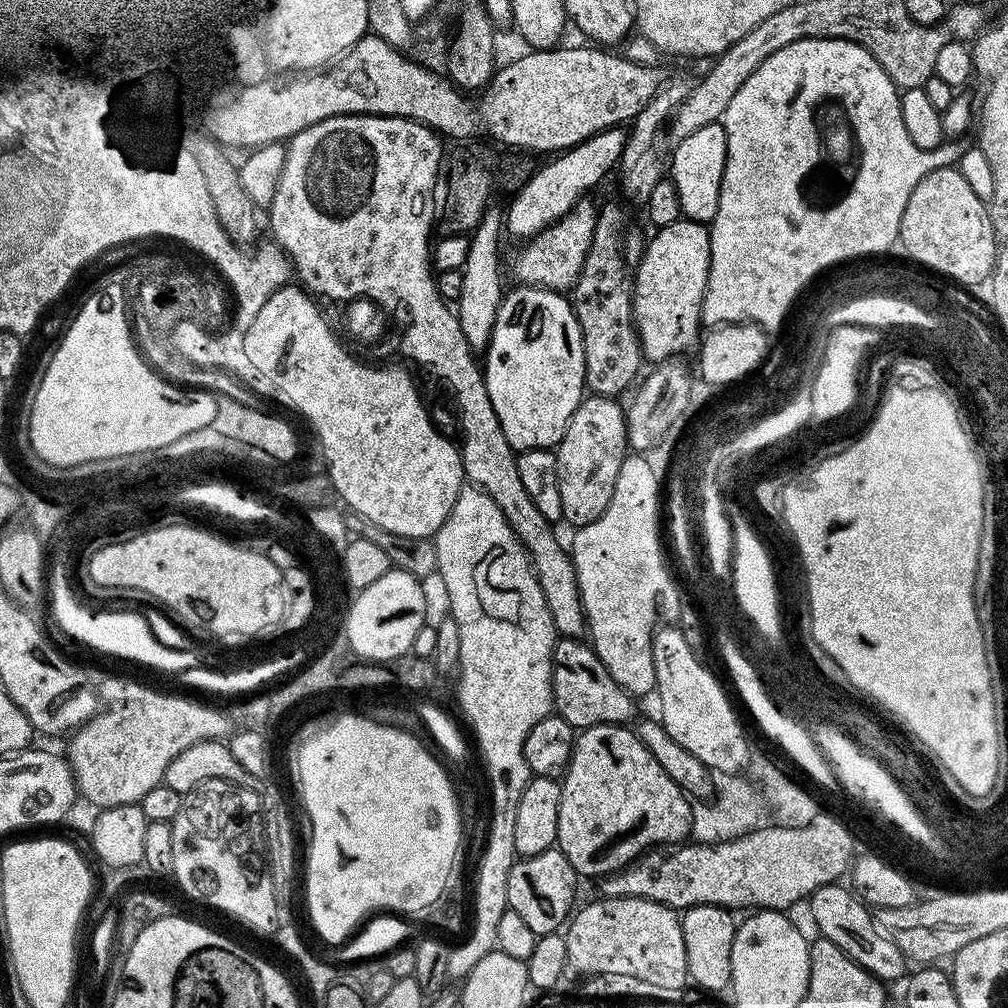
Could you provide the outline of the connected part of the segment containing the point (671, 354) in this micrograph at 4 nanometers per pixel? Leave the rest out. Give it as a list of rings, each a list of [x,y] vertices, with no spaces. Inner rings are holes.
[[[681,218],[670,226],[659,229],[657,236],[647,241],[644,257],[636,271],[636,294],[632,298],[632,310],[636,330],[640,333],[643,355],[652,362],[668,362],[680,358],[683,352],[697,347],[702,340],[702,313],[704,292],[708,288],[708,271],[712,268],[712,237],[709,229],[696,220]]]

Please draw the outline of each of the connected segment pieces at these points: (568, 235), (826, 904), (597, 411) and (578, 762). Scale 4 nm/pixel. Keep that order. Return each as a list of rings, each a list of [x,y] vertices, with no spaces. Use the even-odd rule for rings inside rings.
[[[588,198],[579,200],[572,211],[523,245],[525,248],[517,254],[516,261],[512,264],[512,272],[520,279],[517,281],[521,285],[551,288],[558,293],[563,293],[575,285],[580,271],[584,268],[596,230],[598,208],[590,201]]]
[[[840,882],[827,884],[814,890],[807,899],[821,937],[834,942],[838,950],[842,950],[851,960],[858,962],[858,966],[862,966],[870,975],[877,976],[881,982],[900,979],[903,981],[906,976],[906,957],[902,950],[898,950],[898,946],[894,946],[894,942],[880,931],[869,905],[865,904],[851,887],[843,888],[842,885]]]
[[[585,395],[566,426],[562,442],[554,449],[558,466],[558,494],[562,494],[563,523],[572,524],[573,529],[594,522],[604,513],[606,506],[610,506],[618,470],[630,452],[628,417],[625,409],[620,409],[620,402],[610,396]]]
[[[622,724],[590,726],[575,737],[572,757],[562,777],[556,844],[560,852],[570,858],[570,866],[574,866],[577,877],[603,878],[623,871],[649,850],[664,846],[660,844],[676,846],[687,841],[692,830],[692,810],[689,797],[676,785],[674,778],[658,766],[658,758],[650,754],[631,727]]]

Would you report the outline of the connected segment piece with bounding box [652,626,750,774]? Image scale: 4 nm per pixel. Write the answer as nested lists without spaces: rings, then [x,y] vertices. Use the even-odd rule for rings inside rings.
[[[676,626],[657,627],[652,638],[652,657],[656,675],[654,696],[660,699],[658,719],[664,725],[666,734],[670,734],[670,738],[674,738],[674,742],[682,746],[682,750],[690,750],[690,754],[694,754],[694,758],[698,758],[698,762],[705,764],[708,769],[743,773],[743,768],[747,769],[750,764],[750,747],[748,748],[748,740],[744,737],[744,728],[740,725],[740,720],[736,717],[719,678],[715,676],[717,673],[711,667],[708,669],[696,654],[698,655],[697,649],[688,643],[685,633],[679,632]]]

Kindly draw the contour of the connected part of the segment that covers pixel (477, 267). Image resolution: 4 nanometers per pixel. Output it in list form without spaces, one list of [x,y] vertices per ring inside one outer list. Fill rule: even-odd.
[[[497,206],[488,207],[480,224],[471,233],[468,245],[470,254],[466,258],[462,269],[462,298],[455,301],[454,311],[460,325],[462,334],[466,334],[466,342],[470,342],[473,352],[480,354],[487,349],[492,340],[492,331],[496,326],[500,302],[506,295],[506,287],[500,281],[500,231],[505,231],[505,209]]]

